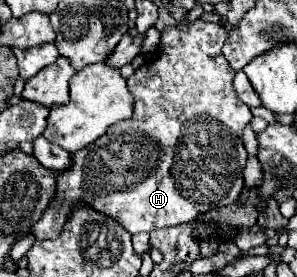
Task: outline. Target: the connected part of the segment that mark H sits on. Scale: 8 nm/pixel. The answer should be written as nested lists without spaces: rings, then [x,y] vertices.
[[[202,20],[192,24],[180,22],[162,32],[160,48],[164,50],[128,78],[128,88],[136,98],[132,118],[116,122],[100,140],[96,140],[96,144],[74,154],[72,168],[62,172],[58,180],[56,198],[32,228],[32,234],[38,240],[52,240],[60,234],[70,214],[70,204],[78,198],[98,212],[120,220],[130,234],[186,224],[204,212],[234,204],[240,198],[244,184],[242,170],[248,158],[242,146],[242,130],[252,120],[252,114],[232,88],[236,70],[222,54],[224,40],[226,30],[220,24]]]

